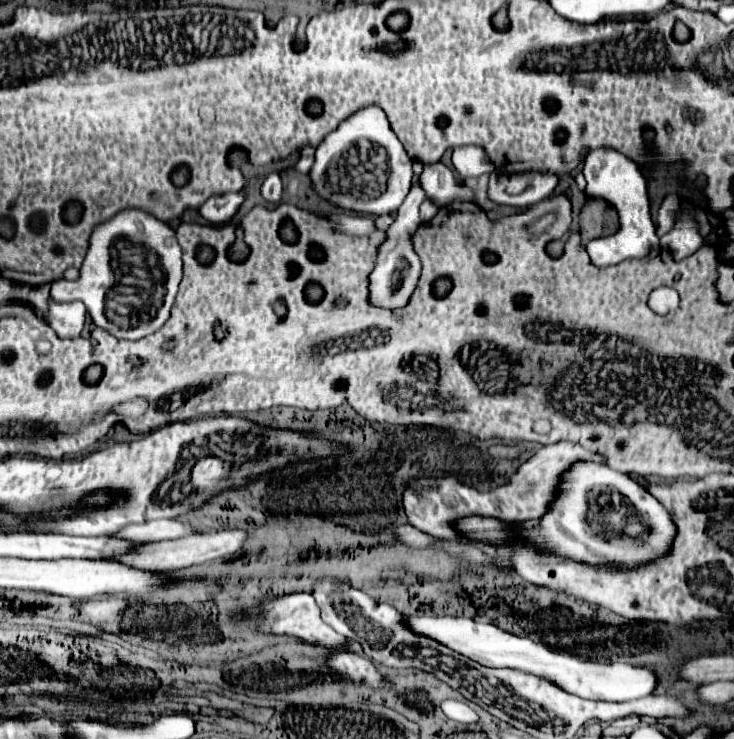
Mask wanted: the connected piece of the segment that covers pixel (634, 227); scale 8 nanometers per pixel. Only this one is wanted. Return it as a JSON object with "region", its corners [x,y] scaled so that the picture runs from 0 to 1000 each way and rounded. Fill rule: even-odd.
{"region":[[[816,199],[813,204],[805,204],[800,210],[794,237],[800,245],[797,264],[827,269],[830,275],[835,275],[835,280],[843,288],[843,313],[838,318],[808,323],[805,329],[800,329],[800,342],[808,359],[832,361],[851,350],[873,350],[890,336],[898,333],[898,321],[892,318],[892,304],[884,291],[881,248],[865,218],[857,218],[851,210],[846,210],[838,202]]]}

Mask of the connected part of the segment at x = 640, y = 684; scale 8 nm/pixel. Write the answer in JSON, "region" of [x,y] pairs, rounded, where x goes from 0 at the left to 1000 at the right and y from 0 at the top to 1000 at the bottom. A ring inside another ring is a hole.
{"region":[[[554,835],[563,854],[584,859],[612,878],[661,900],[661,903],[691,903],[707,905],[767,930],[767,935],[813,949],[860,949],[881,943],[892,930],[892,913],[879,903],[862,903],[857,897],[805,897],[792,894],[778,884],[756,884],[740,870],[729,870],[718,862],[704,862],[674,846],[653,843],[636,835]]]}

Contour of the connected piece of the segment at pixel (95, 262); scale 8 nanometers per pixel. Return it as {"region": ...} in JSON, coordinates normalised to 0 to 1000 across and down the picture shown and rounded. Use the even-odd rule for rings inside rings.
{"region":[[[170,283],[129,307],[121,329],[124,332],[110,361],[108,380],[83,378],[69,383],[72,407],[97,410],[112,406],[120,395],[120,418],[125,419],[127,437],[146,445],[159,459],[187,461],[217,448],[230,432],[247,380],[247,334],[238,323],[238,313],[198,286]],[[159,410],[165,410],[165,415],[178,413],[187,429],[176,429],[173,424],[154,429],[154,418],[149,413]]]}

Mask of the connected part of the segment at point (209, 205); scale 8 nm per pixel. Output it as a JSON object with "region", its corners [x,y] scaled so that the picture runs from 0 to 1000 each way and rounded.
{"region":[[[331,258],[290,264],[277,275],[277,280],[271,280],[271,288],[287,302],[307,302],[324,287],[332,271],[334,261]]]}

